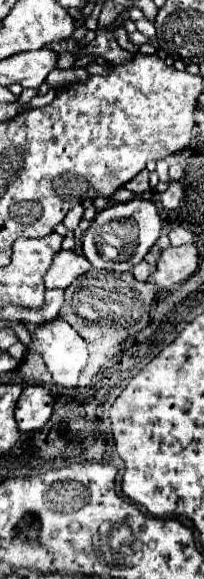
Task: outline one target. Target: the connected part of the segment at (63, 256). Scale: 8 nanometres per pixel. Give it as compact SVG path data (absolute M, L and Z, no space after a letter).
M61 250L45 276L47 288L67 288L75 278L89 272L91 262L75 250Z

